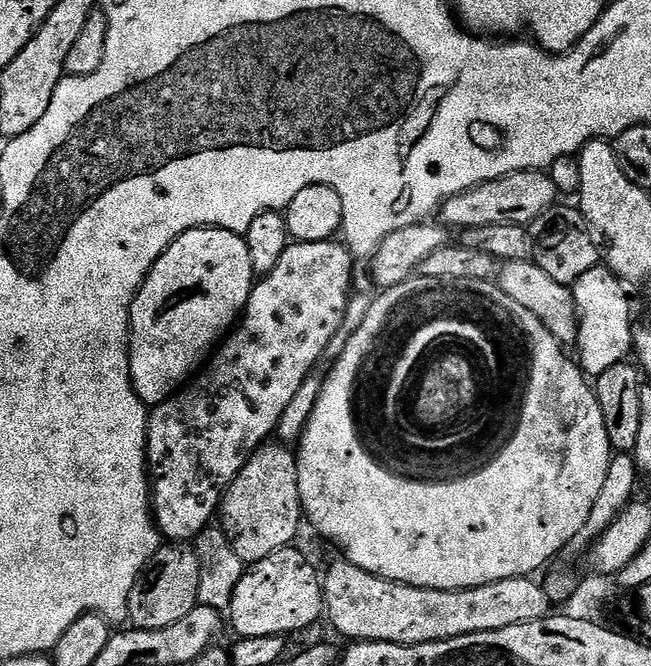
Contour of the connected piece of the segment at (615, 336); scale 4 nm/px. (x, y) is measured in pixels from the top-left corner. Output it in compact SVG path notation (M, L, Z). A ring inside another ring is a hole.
M607 266L586 270L582 278L571 285L576 313L580 319L576 335L575 351L580 351L578 363L585 376L595 378L606 374L610 366L623 364L632 352L632 321L634 308L628 305L629 293L617 276Z

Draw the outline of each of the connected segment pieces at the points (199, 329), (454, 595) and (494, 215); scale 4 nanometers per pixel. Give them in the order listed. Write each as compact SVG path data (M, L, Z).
M215 226L191 228L160 255L147 278L140 283L130 314L130 374L136 393L145 406L155 406L175 396L181 385L209 359L213 349L239 321L244 307L248 305L253 283L248 241L239 232L228 232L225 228Z
M340 558L337 564L332 564L322 576L324 586L324 611L326 620L329 620L342 635L345 641L355 642L357 640L381 640L382 642L390 642L391 644L425 644L426 642L438 642L446 638L458 638L462 634L474 634L475 632L485 632L486 630L502 630L502 626L514 626L522 622L534 622L541 620L543 616L549 615L550 601L544 593L543 587L539 583L535 584L535 579L519 576L518 578L510 578L509 580L499 580L498 582L490 582L483 584L477 588L459 588L458 590L434 590L433 588L415 588L409 584L399 584L393 580L387 580L381 576L370 574L366 570L362 570L358 566L354 566L346 558Z
M547 171L515 172L497 180L482 182L462 194L454 194L440 205L438 220L448 230L467 230L478 226L527 226L538 218L538 214L554 207L556 199L558 193Z

